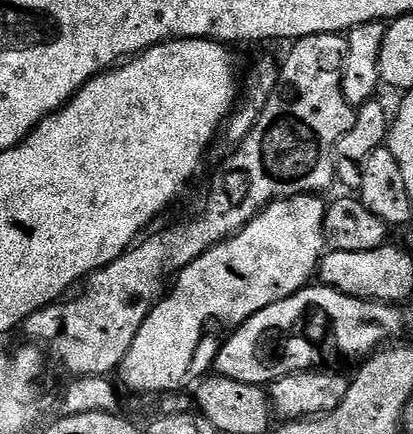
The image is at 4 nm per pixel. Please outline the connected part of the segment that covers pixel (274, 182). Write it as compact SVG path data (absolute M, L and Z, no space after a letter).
M318 34L298 39L292 46L295 47L288 52L287 59L279 66L279 83L266 95L254 128L249 132L249 136L245 136L243 142L232 149L235 151L220 164L219 171L212 176L203 214L173 227L172 230L163 230L152 238L144 237L134 248L113 260L113 264L93 271L82 283L83 295L80 298L68 297L27 317L27 321L21 327L22 333L27 333L32 343L46 347L49 354L51 349L52 356L63 361L64 368L71 376L114 375L114 370L116 373L122 367L141 324L145 324L149 312L160 298L164 297L163 281L193 264L193 260L197 260L218 242L239 233L245 228L245 224L253 221L269 203L298 194L319 196L324 193L322 190L336 185L335 146L355 123L355 110L341 92L347 39L342 34Z

